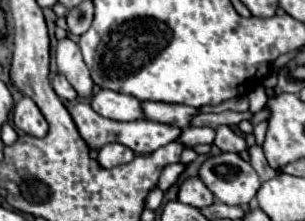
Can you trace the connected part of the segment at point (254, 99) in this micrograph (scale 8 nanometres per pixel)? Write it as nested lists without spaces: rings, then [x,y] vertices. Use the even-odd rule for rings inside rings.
[[[258,86],[256,90],[252,90],[250,94],[248,94],[248,98],[250,98],[250,112],[252,114],[256,114],[256,112],[260,112],[264,106],[266,106],[266,92],[264,92],[264,88],[262,86]]]

